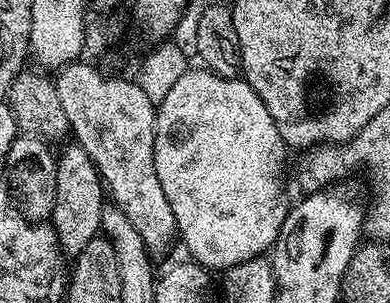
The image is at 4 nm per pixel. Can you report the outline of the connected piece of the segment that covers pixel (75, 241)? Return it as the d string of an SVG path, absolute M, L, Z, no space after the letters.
M78 144L71 145L61 154L59 151L56 158L56 195L50 225L61 251L75 256L101 233L100 217L106 205L106 187L90 156L86 156Z

